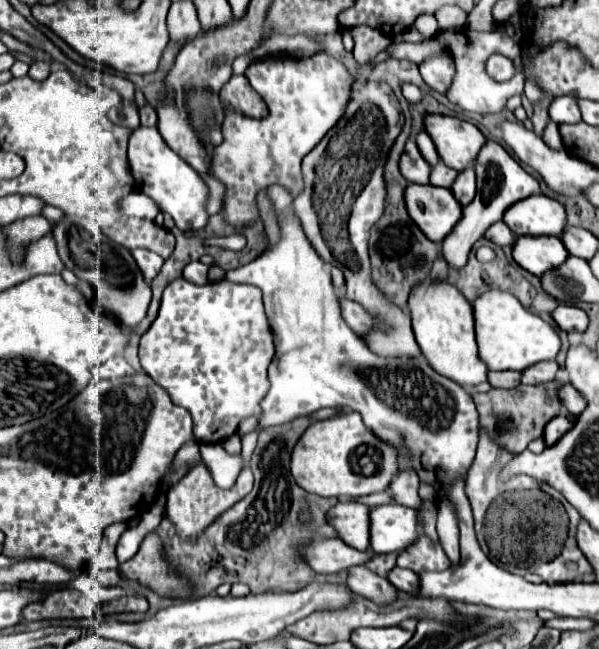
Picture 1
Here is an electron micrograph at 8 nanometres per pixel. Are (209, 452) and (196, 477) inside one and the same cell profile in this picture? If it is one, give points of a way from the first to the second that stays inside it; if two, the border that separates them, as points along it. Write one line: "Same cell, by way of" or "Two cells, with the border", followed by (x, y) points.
Two cells, with the border (202, 463), (207, 465), (207, 470), (211, 473), (213, 482), (219, 488), (225, 490), (235, 485), (244, 467)

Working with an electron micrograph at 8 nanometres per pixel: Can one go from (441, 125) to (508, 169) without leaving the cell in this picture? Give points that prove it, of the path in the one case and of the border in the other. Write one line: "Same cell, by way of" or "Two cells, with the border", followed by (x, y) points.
Two cells, with the border (474, 167), (476, 157), (479, 156), (480, 149), (483, 148), (483, 146), (487, 143), (488, 140)

